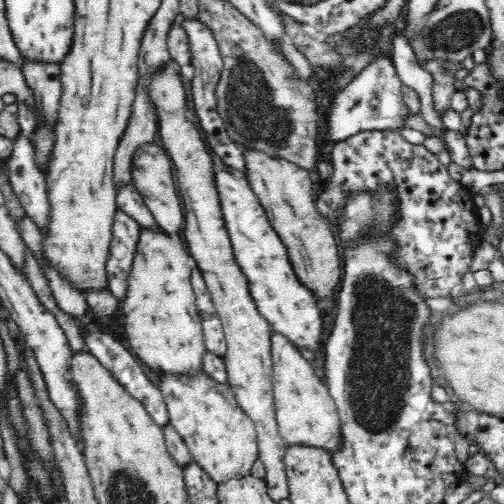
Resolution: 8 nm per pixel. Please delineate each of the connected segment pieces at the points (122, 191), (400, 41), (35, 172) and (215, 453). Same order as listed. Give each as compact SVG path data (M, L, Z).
M133 182L118 188L115 201L117 202L117 209L122 210L122 213L125 213L128 217L133 218L144 230L168 234L148 211L142 195L136 190Z
M398 29L392 39L392 61L403 85L412 88L420 98L420 115L423 120L441 132L447 131L442 119L434 109L432 74L420 67L415 52L404 38L404 32Z
M21 132L19 138L13 142L13 153L5 158L7 166L4 166L4 168L8 168L5 171L9 176L14 194L19 198L27 217L30 217L36 223L41 232L46 232L51 217L50 201L48 201L48 195L46 195L46 177L44 172L37 167L34 147L32 147L30 139L30 136L26 136L24 132Z
M205 371L196 374L172 374L160 376L158 389L162 391L168 409L169 423L187 444L195 463L208 474L211 479L220 484L224 480L250 476L252 464L259 458L257 447L257 432L253 420L242 410L234 398L232 389L227 384L212 380Z

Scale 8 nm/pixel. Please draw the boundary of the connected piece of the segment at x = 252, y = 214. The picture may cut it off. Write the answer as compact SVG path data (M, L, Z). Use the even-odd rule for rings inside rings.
M222 170L215 172L215 183L234 258L244 273L258 312L270 323L271 330L286 336L296 347L309 349L314 353L322 351L319 336L323 332L324 313L316 306L313 292L295 275L287 248L270 224L247 177L237 178L229 171Z

